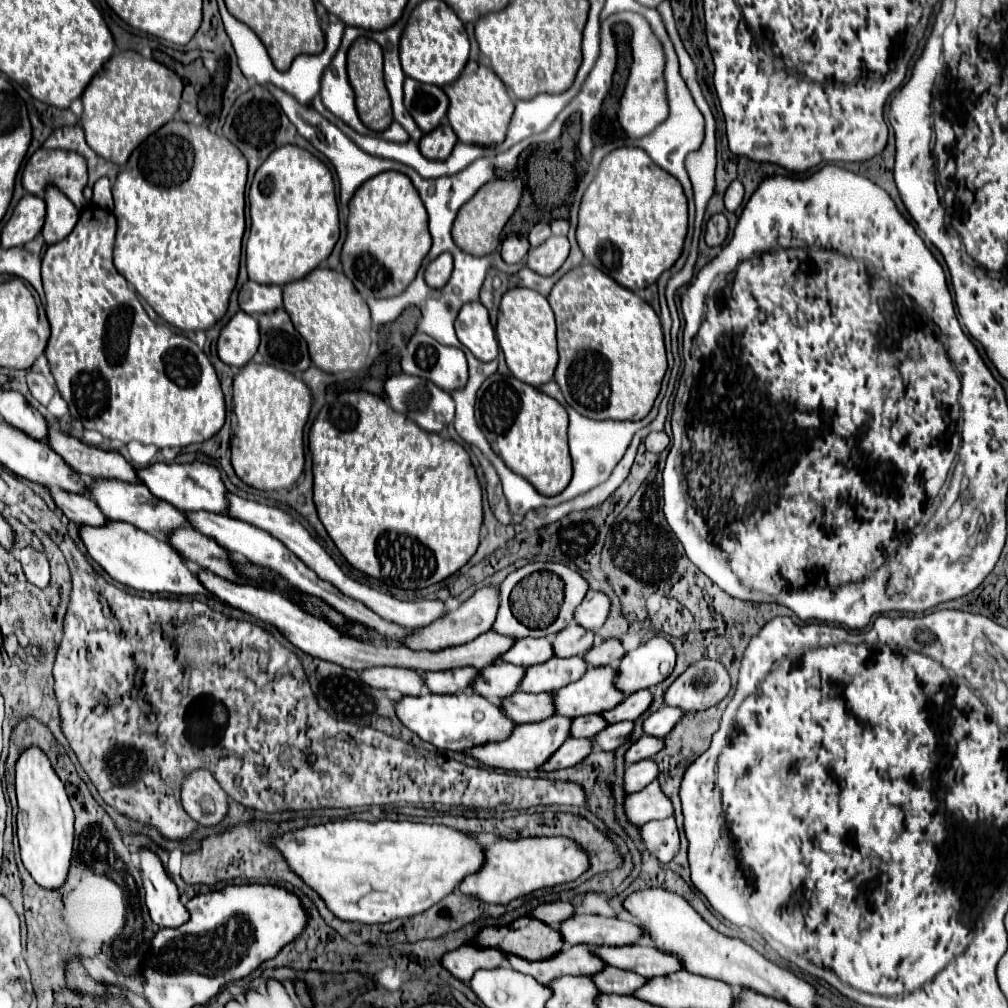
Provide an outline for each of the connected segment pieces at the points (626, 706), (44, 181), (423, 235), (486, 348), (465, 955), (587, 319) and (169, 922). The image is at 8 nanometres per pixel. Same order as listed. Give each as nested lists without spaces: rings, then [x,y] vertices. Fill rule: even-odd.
[[[648,689],[636,691],[628,697],[624,697],[624,701],[620,705],[616,705],[610,711],[600,713],[608,723],[618,723],[618,721],[634,721],[638,719],[652,703],[652,693]]]
[[[38,149],[25,163],[22,171],[22,185],[32,195],[44,197],[46,185],[56,185],[78,207],[84,207],[83,190],[88,182],[88,168],[82,155],[68,151],[44,151]]]
[[[384,171],[356,189],[348,209],[348,233],[340,253],[344,275],[362,297],[400,295],[416,277],[432,243],[426,209],[412,181],[398,171]]]
[[[484,305],[482,309],[466,313],[466,325],[456,325],[456,335],[460,343],[474,353],[476,359],[492,361],[498,357],[498,343]]]
[[[462,945],[454,951],[442,955],[442,967],[452,973],[452,977],[468,983],[478,969],[496,969],[502,965],[504,953],[500,949],[476,949]]]
[[[590,263],[570,269],[550,291],[548,303],[556,315],[560,361],[554,373],[556,383],[570,407],[590,419],[630,419],[640,421],[648,415],[666,373],[666,349],[660,319],[654,309],[636,293],[618,285]]]
[[[138,849],[140,873],[146,889],[146,905],[152,921],[158,927],[180,927],[188,921],[188,911],[180,903],[180,893],[176,883],[166,873],[160,857],[148,849]]]

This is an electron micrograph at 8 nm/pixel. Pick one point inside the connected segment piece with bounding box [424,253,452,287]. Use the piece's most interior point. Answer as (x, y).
(443, 263)

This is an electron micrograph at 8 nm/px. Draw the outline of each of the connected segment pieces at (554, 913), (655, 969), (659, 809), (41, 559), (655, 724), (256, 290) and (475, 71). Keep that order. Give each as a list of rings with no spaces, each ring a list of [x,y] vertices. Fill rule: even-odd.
[[[552,901],[552,903],[540,903],[536,909],[528,913],[528,917],[536,917],[538,921],[544,921],[546,925],[552,925],[552,929],[558,929],[558,925],[568,919],[574,913],[574,907],[564,901]]]
[[[636,943],[636,945],[622,945],[622,947],[604,945],[604,947],[598,947],[596,953],[600,953],[600,957],[608,961],[608,965],[638,973],[648,979],[658,977],[658,975],[668,975],[668,973],[682,969],[676,957],[658,951],[652,943],[648,945]]]
[[[652,781],[642,791],[624,797],[624,815],[632,825],[644,825],[654,819],[672,817],[672,803],[662,793],[658,781]]]
[[[24,547],[20,551],[20,563],[26,579],[36,587],[46,587],[50,583],[50,563],[44,553],[34,547]]]
[[[660,707],[656,713],[652,713],[646,721],[644,721],[644,725],[642,725],[642,729],[644,729],[644,733],[646,735],[652,735],[652,737],[664,737],[664,735],[668,735],[670,731],[672,731],[672,727],[676,725],[676,721],[680,721],[680,717],[684,715],[684,711],[682,709],[676,709],[676,707]]]
[[[246,281],[238,293],[238,305],[248,315],[270,313],[282,305],[282,287]]]
[[[468,61],[460,77],[442,89],[450,101],[446,117],[452,129],[456,131],[458,141],[484,147],[494,147],[504,141],[510,117],[514,113],[514,101],[510,99],[504,83],[496,77],[496,73],[488,65],[480,61]]]

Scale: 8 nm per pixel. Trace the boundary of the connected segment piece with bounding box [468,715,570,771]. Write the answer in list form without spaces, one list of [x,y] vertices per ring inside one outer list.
[[[556,715],[538,723],[522,723],[516,725],[516,729],[512,729],[512,737],[504,741],[492,741],[492,745],[476,745],[476,749],[468,749],[468,757],[474,757],[480,763],[494,769],[534,771],[564,743],[564,739],[568,739],[568,729],[570,729],[570,719]]]

